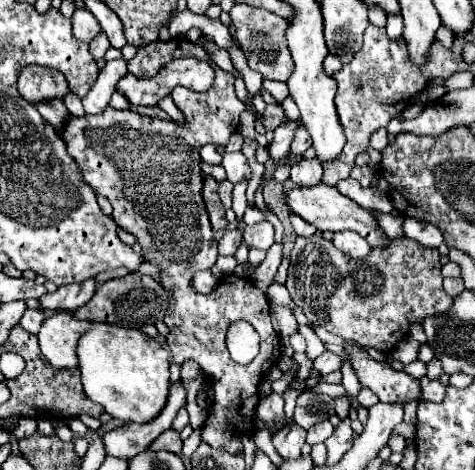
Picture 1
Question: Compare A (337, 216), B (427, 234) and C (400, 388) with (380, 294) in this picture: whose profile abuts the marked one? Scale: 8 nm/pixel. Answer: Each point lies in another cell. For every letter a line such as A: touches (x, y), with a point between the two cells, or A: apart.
A: touches (381, 247)
B: touches (420, 244)
C: touches (356, 343)

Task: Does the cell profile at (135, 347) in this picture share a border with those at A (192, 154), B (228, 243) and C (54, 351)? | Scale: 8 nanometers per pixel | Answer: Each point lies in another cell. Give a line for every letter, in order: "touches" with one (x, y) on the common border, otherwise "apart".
A: touches (168, 350)
B: apart
C: touches (77, 343)

